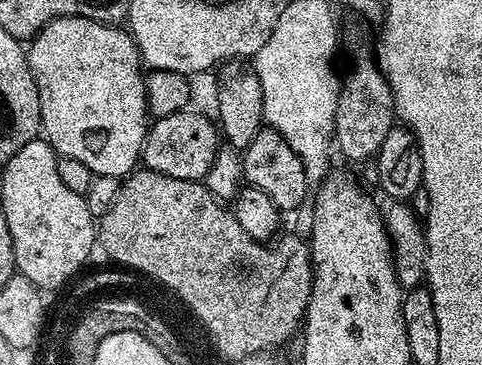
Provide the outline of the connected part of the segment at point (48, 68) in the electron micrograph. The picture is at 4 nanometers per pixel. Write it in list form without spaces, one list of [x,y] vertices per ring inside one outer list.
[[[54,18],[27,46],[31,76],[39,88],[41,129],[50,146],[62,158],[79,160],[94,176],[115,176],[119,180],[133,173],[141,162],[141,149],[149,133],[151,115],[145,99],[145,74],[141,53],[128,29],[90,18]]]

